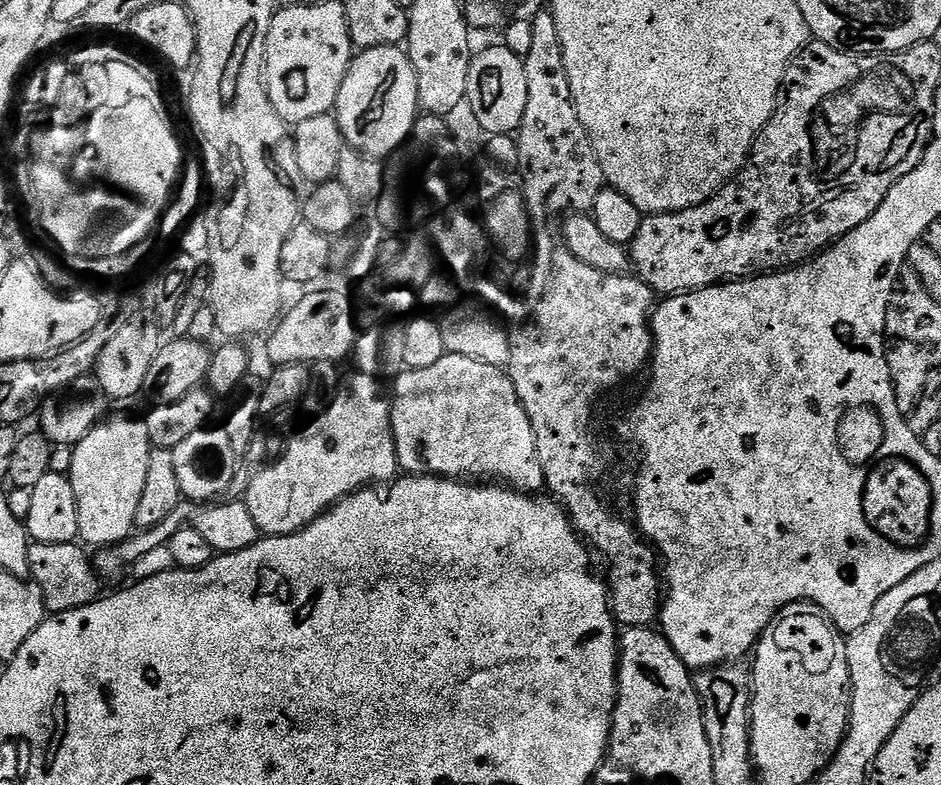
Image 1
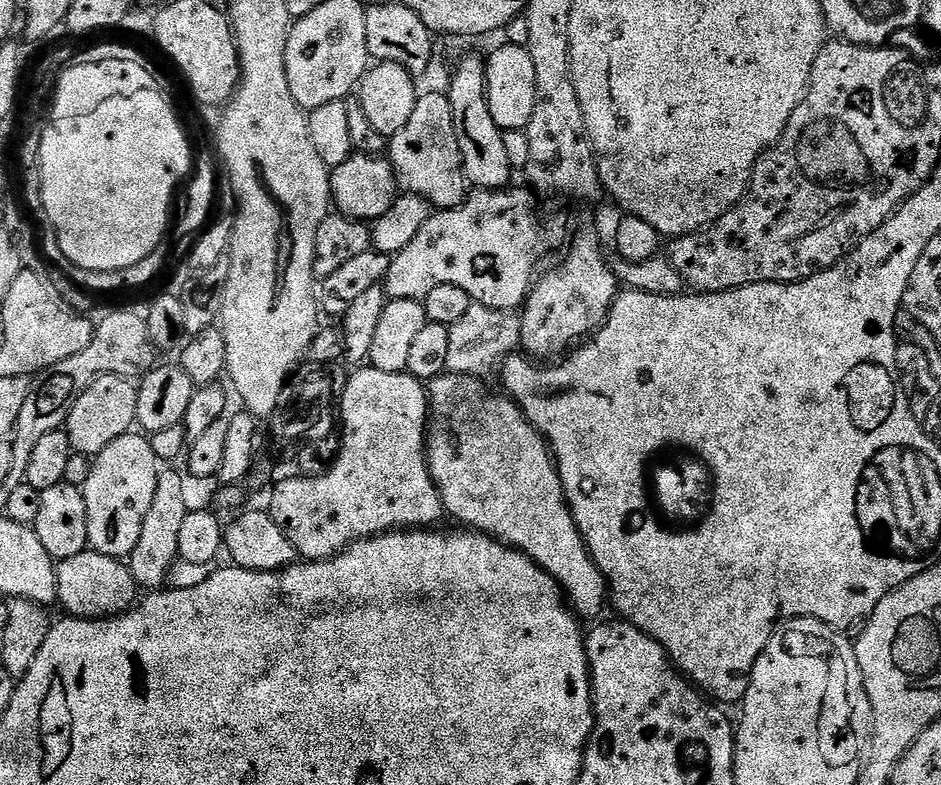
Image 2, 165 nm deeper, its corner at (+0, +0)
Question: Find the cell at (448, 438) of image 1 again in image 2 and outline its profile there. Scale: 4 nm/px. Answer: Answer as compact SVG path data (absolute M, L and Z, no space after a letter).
M444 372L427 381L428 435L426 451L428 469L444 503L445 513L465 529L482 532L510 548L525 552L560 585L567 603L577 617L595 621L609 599L608 581L604 579L592 557L588 555L580 531L568 509L560 474L554 457L540 431L524 417L511 396L491 392L479 376Z

